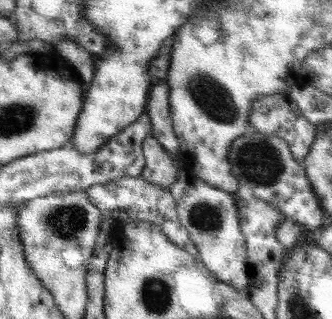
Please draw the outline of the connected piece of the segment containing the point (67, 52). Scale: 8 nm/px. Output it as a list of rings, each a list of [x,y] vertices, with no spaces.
[[[71,38],[61,40],[59,44],[55,45],[55,51],[71,66],[73,74],[81,82],[83,94],[86,94],[89,91],[93,75],[95,75],[97,56],[91,51],[80,47]]]

